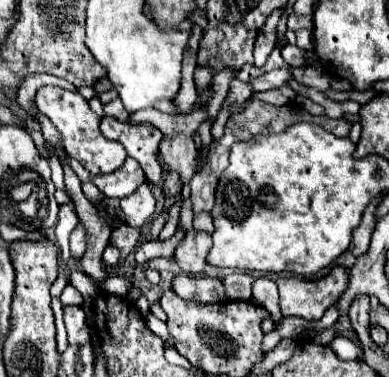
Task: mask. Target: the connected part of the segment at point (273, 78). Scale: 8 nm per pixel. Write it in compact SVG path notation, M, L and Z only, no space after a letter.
M273 69L273 71L269 71L269 73L261 75L261 77L251 79L251 85L253 85L253 91L259 93L259 91L269 91L269 89L279 89L289 79L291 79L291 71L289 69Z

